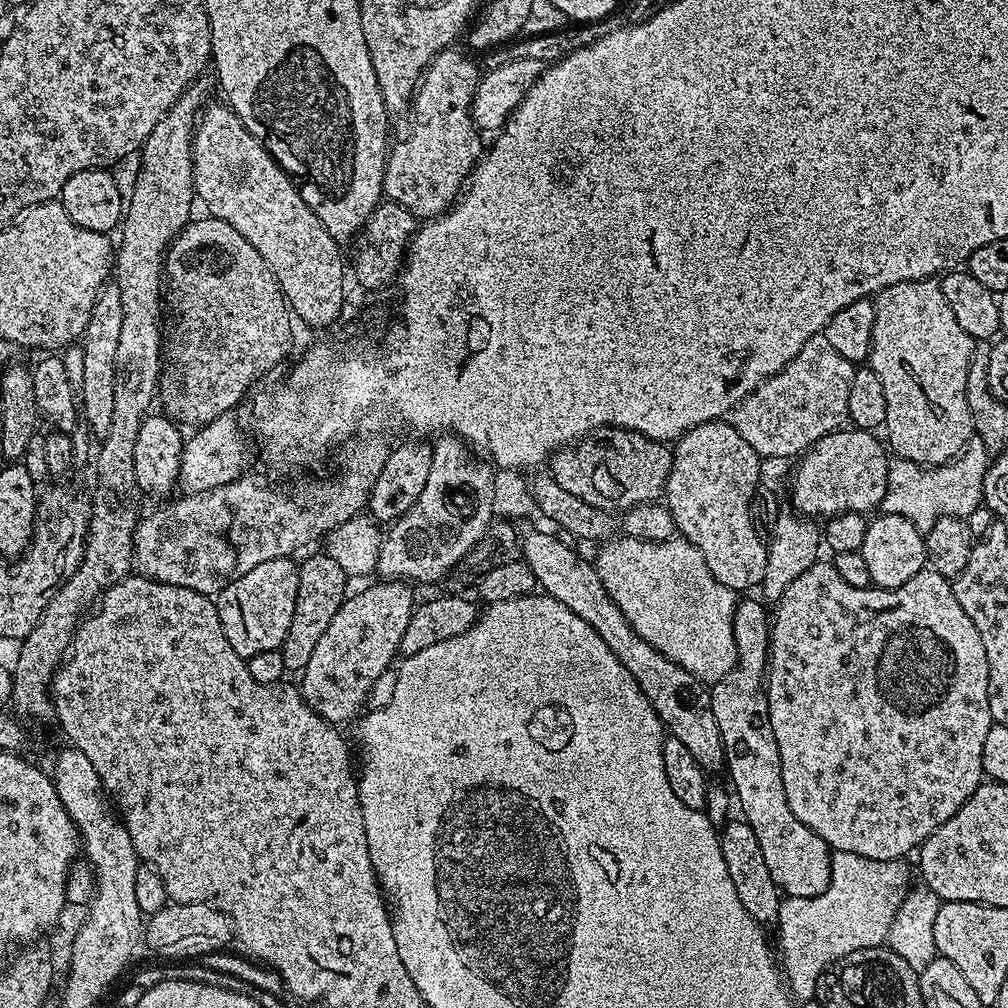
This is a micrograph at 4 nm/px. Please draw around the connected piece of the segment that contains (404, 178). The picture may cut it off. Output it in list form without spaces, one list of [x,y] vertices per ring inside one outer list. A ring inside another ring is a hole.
[[[456,46],[443,48],[420,77],[410,113],[412,129],[404,140],[391,145],[384,166],[384,196],[406,206],[410,214],[424,222],[452,207],[462,185],[486,151],[485,141],[480,141],[482,133],[472,121],[470,111],[482,68],[458,49]]]

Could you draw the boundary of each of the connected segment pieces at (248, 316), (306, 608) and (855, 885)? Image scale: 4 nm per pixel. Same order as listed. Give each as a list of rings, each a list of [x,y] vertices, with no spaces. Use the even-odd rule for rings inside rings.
[[[193,219],[176,235],[175,240],[168,246],[162,265],[167,291],[169,288],[173,298],[176,299],[177,332],[173,334],[172,341],[169,344],[167,341],[166,344],[167,363],[162,368],[158,396],[162,404],[164,400],[165,409],[163,408],[163,411],[173,421],[179,422],[181,425],[192,424],[191,426],[203,426],[214,418],[229,415],[233,411],[232,407],[247,394],[248,388],[254,387],[267,372],[274,371],[287,358],[288,351],[292,348],[292,324],[294,325],[294,317],[288,307],[287,300],[284,299],[284,291],[278,286],[276,275],[266,266],[262,254],[258,254],[258,250],[254,250],[254,246],[250,246],[250,242],[246,242],[246,238],[242,238],[242,234],[238,234],[238,230],[234,230],[234,226],[221,220],[203,219]]]
[[[320,550],[313,556],[299,561],[300,573],[298,574],[298,602],[294,608],[294,622],[290,624],[290,630],[286,634],[283,646],[278,649],[282,654],[282,662],[289,673],[303,673],[306,662],[310,662],[314,655],[318,638],[322,638],[326,626],[334,619],[334,614],[344,604],[346,593],[349,591],[349,577],[344,575],[342,566],[330,558],[327,551]]]
[[[832,852],[832,877],[828,883],[828,888],[814,898],[798,898],[797,896],[789,896],[780,905],[780,919],[778,921],[778,929],[780,928],[780,952],[784,955],[784,972],[788,975],[788,980],[792,983],[792,988],[796,992],[804,992],[800,994],[812,994],[816,990],[816,979],[819,978],[824,971],[834,962],[838,962],[846,954],[854,954],[863,948],[879,948],[887,941],[888,931],[895,915],[898,914],[899,907],[902,906],[905,896],[910,891],[908,884],[908,863],[907,859],[902,860],[871,860],[870,858],[862,858],[858,854],[846,854],[845,852]]]

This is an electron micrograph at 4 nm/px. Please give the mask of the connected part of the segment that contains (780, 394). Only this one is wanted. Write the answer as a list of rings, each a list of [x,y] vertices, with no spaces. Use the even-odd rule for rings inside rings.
[[[821,334],[810,338],[802,350],[778,374],[760,381],[758,387],[749,396],[737,404],[730,413],[730,423],[736,427],[738,434],[750,442],[750,446],[760,457],[772,460],[784,460],[787,456],[799,457],[808,451],[814,442],[837,431],[848,420],[848,403],[850,402],[850,378],[854,378],[856,368]]]

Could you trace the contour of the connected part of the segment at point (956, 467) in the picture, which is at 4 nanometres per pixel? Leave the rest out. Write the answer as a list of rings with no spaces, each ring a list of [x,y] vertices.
[[[979,438],[969,440],[968,447],[947,464],[925,466],[899,458],[889,459],[883,511],[914,522],[918,531],[925,534],[931,532],[944,516],[971,517],[971,512],[981,507],[984,499],[984,476],[989,463],[990,453]]]

